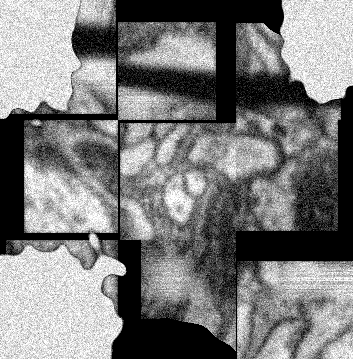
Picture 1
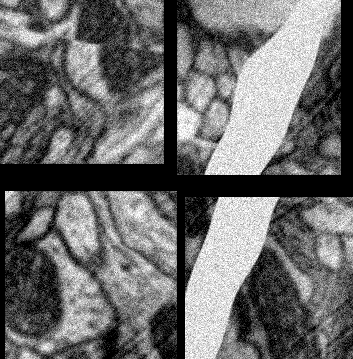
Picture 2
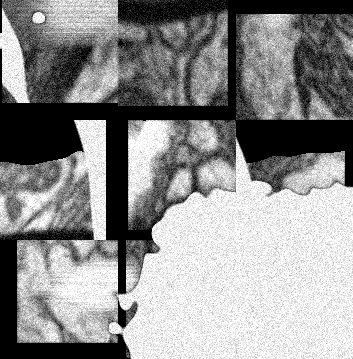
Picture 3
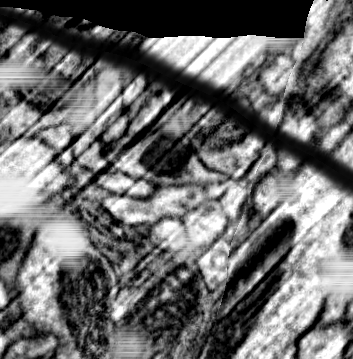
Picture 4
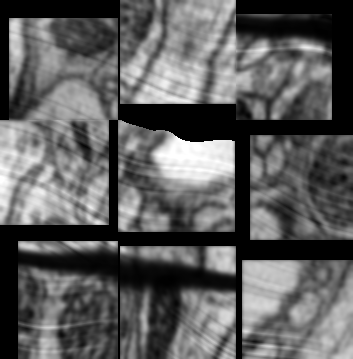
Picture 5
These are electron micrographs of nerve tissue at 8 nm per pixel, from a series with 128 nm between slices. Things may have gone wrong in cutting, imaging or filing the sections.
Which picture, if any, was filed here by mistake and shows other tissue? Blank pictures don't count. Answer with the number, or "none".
none

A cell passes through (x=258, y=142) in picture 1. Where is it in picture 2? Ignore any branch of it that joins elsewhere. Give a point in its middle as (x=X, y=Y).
(x=337, y=216)

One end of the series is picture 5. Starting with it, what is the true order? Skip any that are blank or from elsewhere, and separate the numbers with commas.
5, 4, 3, 2, 1

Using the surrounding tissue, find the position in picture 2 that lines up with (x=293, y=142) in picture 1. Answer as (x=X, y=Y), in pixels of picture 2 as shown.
(x=68, y=10)

